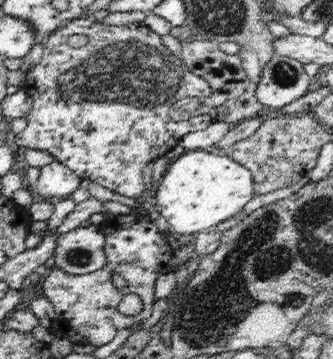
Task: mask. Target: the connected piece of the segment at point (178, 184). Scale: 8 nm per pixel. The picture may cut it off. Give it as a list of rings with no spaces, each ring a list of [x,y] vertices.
[[[213,149],[185,151],[181,156],[172,155],[149,208],[165,217],[171,232],[187,238],[195,232],[211,230],[219,222],[239,213],[253,198],[253,192],[251,171],[229,156]]]

